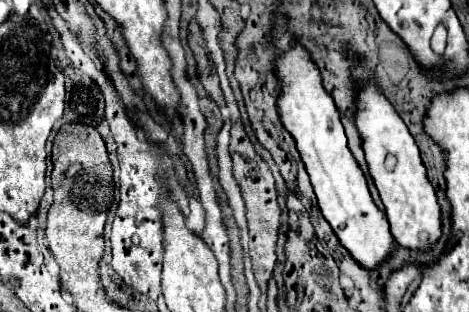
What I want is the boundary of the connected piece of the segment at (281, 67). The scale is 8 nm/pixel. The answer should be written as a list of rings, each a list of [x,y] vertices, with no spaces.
[[[276,16],[274,38],[282,50],[282,56],[276,60],[276,76],[282,90],[278,98],[278,110],[284,128],[294,136],[302,154],[306,172],[318,198],[318,206],[338,236],[340,244],[350,252],[352,260],[366,270],[376,270],[394,252],[394,238],[390,234],[386,214],[374,204],[364,172],[346,146],[346,134],[340,124],[338,110],[330,94],[322,88],[316,64],[310,60],[304,46],[298,42],[292,44],[294,38],[284,26],[284,16]]]

